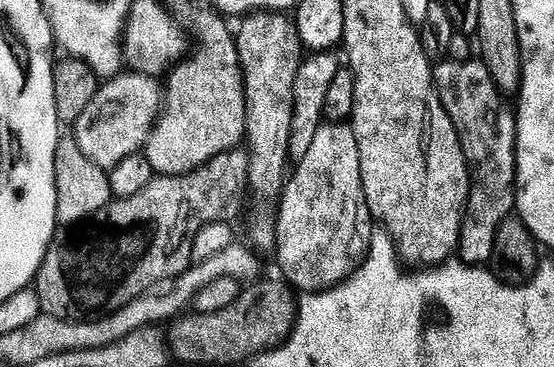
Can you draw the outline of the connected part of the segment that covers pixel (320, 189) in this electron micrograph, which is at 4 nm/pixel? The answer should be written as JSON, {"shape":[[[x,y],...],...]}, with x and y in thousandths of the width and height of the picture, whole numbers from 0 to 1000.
{"shape":[[[583,335],[572,357],[572,368],[565,379],[565,390],[558,401],[558,422],[551,422],[538,441],[540,463],[531,463],[529,480],[511,507],[511,534],[504,556],[504,640],[500,649],[500,703],[504,700],[504,722],[511,730],[509,752],[534,790],[545,793],[549,801],[581,798],[585,787],[601,787],[606,777],[617,777],[657,711],[662,708],[670,687],[670,657],[677,649],[681,632],[681,605],[670,586],[670,567],[662,550],[659,531],[659,499],[655,496],[655,425],[648,409],[648,371],[641,362],[639,349],[632,338],[626,341],[594,341]]]}

